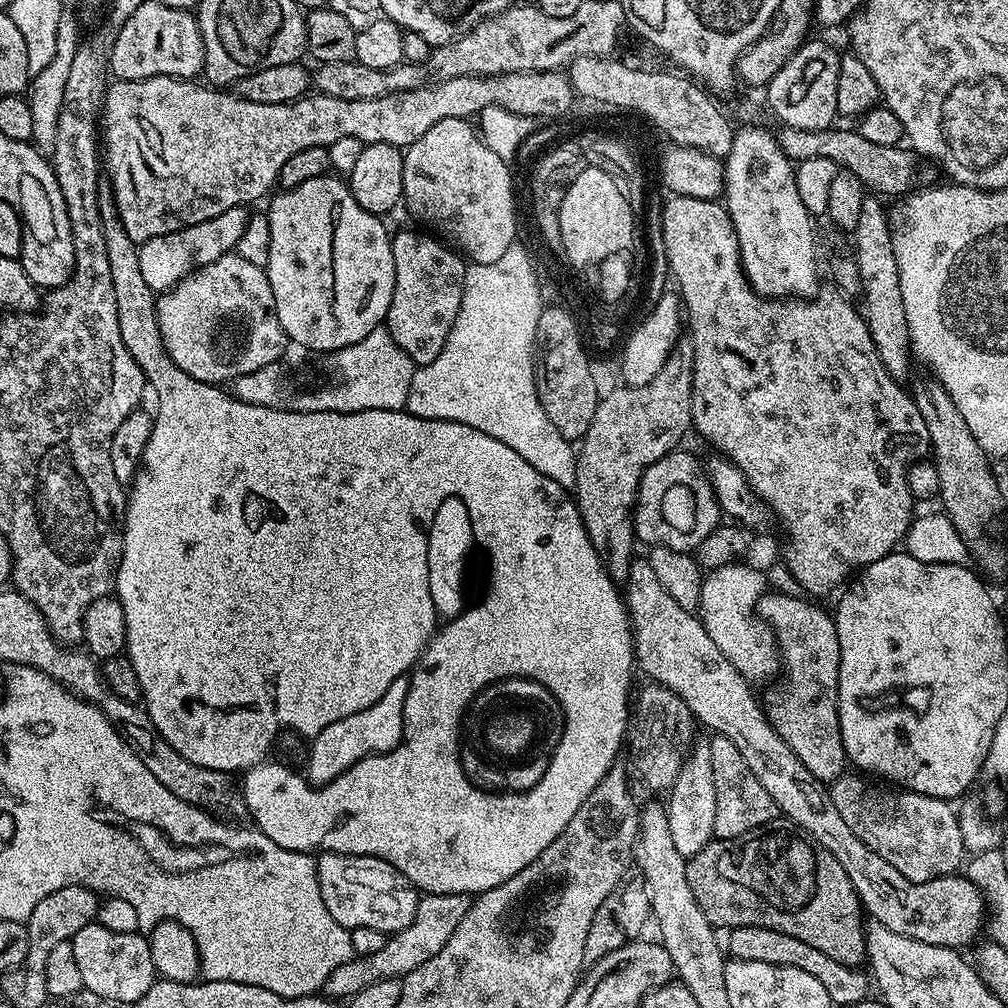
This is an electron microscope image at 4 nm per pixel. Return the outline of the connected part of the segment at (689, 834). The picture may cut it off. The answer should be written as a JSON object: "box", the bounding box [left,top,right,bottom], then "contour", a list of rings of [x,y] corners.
{"box":[666,739,714,858],"contour":[[[697,739],[691,745],[678,778],[667,793],[666,811],[670,822],[670,838],[674,838],[674,847],[685,858],[698,854],[713,840],[714,830],[714,766],[710,766],[710,746],[708,740]]]}

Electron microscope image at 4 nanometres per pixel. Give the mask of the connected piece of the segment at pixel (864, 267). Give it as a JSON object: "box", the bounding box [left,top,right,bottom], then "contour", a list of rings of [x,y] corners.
{"box":[854,195,910,382],"contour":[[[865,195],[862,202],[862,214],[858,217],[858,226],[854,233],[856,253],[854,259],[860,275],[860,292],[864,296],[862,315],[868,323],[870,338],[878,350],[878,358],[882,366],[891,374],[893,380],[900,382],[908,372],[908,356],[910,357],[910,341],[908,323],[906,322],[906,306],[902,302],[902,286],[898,274],[898,262],[892,245],[892,228],[889,215],[885,212],[881,201],[875,195]]]}

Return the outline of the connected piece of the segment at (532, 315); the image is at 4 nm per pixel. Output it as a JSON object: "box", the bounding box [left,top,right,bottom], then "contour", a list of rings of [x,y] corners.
{"box":[407,251,577,490],"contour":[[[513,251],[507,254],[499,254],[496,262],[489,264],[472,264],[464,273],[464,293],[462,294],[462,306],[458,310],[458,318],[446,338],[446,346],[442,346],[442,354],[434,358],[434,362],[419,365],[412,379],[410,394],[408,395],[407,411],[418,418],[427,420],[449,420],[458,422],[462,426],[474,426],[474,430],[482,430],[482,434],[490,434],[490,438],[498,438],[498,442],[503,442],[505,446],[510,446],[514,454],[522,454],[538,474],[546,474],[546,478],[554,478],[566,490],[572,490],[576,487],[575,466],[577,449],[573,441],[566,439],[546,418],[546,410],[542,410],[542,402],[536,393],[536,365],[534,363],[534,353],[536,351],[536,327],[540,317],[542,307],[542,291],[538,284],[534,282],[533,273],[529,271],[528,260],[525,260],[524,252]]]}

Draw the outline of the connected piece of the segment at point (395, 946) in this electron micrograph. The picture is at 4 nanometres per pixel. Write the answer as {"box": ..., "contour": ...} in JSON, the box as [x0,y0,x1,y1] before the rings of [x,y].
{"box":[322,892,469,1002],"contour":[[[429,892],[421,895],[416,905],[414,922],[391,933],[385,939],[382,950],[369,956],[353,955],[350,962],[338,966],[338,970],[334,970],[330,978],[326,978],[322,987],[323,995],[337,1002],[344,1002],[366,990],[366,986],[374,986],[374,982],[409,976],[411,972],[418,970],[418,966],[422,966],[422,962],[430,962],[430,958],[434,958],[434,954],[438,954],[438,950],[442,950],[442,946],[450,942],[450,934],[454,934],[458,922],[462,922],[469,903],[469,897],[465,894]]]}

